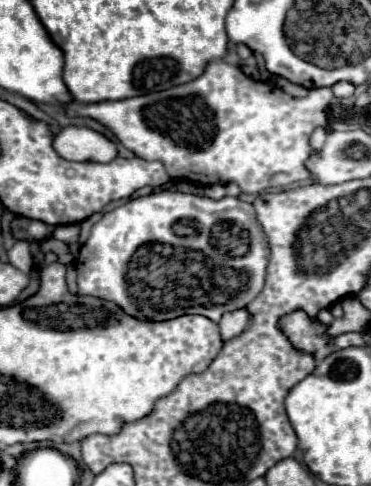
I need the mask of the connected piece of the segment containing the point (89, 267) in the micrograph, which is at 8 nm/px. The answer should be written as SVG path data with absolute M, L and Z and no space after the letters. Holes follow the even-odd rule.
M158 192L142 196L104 214L92 226L90 238L80 248L74 262L78 272L78 296L110 300L138 320L164 322L182 314L202 314L218 322L224 312L246 308L260 294L270 258L266 240L268 238L256 220L254 206L242 202L240 198L226 196L224 200L212 200L182 192ZM234 270L236 274L248 276L246 290L238 298L234 298Z

